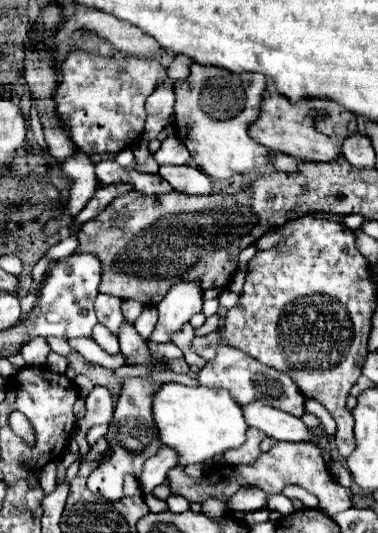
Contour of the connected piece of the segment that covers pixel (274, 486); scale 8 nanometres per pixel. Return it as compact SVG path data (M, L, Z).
M276 442L268 452L264 452L256 464L250 466L224 466L224 472L210 472L208 476L202 476L198 480L192 480L184 474L182 466L176 466L168 472L172 494L184 496L188 502L204 502L208 498L228 500L234 492L238 492L242 486L256 486L264 490L266 494L278 494L286 484L302 486L304 490L312 492L320 500L320 510L328 516L334 516L336 512L348 510L352 506L352 490L340 486L328 472L320 448L316 444L300 444L300 442Z

